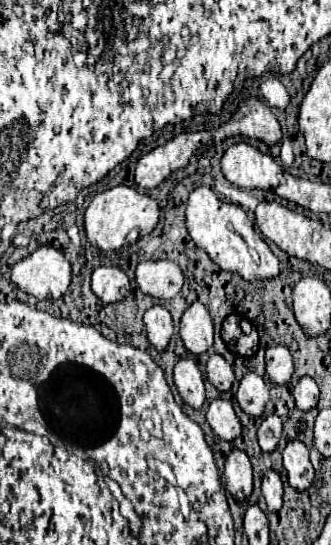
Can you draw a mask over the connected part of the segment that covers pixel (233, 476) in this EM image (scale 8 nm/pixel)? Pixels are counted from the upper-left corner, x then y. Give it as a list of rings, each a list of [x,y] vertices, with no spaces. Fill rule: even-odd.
[[[233,449],[225,459],[225,489],[237,499],[245,501],[253,491],[253,475],[251,475],[251,461],[245,451]]]

